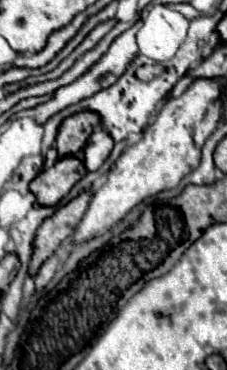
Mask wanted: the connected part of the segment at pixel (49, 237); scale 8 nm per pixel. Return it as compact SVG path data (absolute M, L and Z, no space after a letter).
M86 189L78 197L74 197L70 203L56 209L56 213L52 217L44 219L44 223L40 225L40 229L36 231L36 237L34 237L34 253L32 253L32 261L30 261L30 273L36 273L38 267L52 253L56 253L58 245L70 233L74 233L82 215L88 209L90 199L92 199L92 189Z

